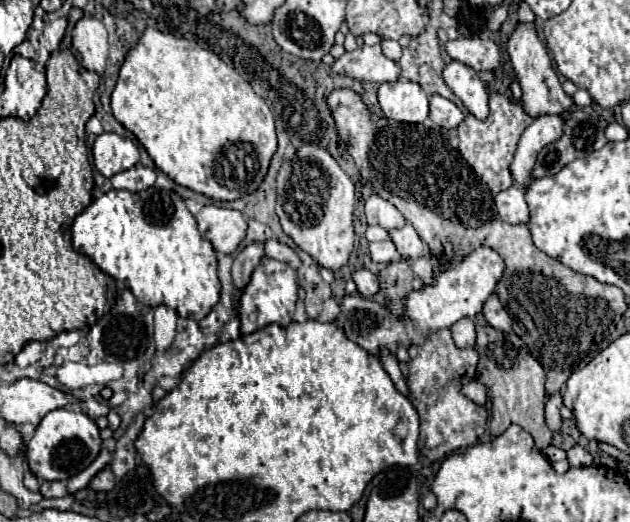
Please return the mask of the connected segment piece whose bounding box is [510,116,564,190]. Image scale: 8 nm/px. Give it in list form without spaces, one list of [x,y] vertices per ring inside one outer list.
[[[540,116],[522,132],[514,160],[510,164],[512,180],[518,188],[526,190],[530,186],[536,156],[546,144],[558,140],[562,134],[562,120],[562,116]]]

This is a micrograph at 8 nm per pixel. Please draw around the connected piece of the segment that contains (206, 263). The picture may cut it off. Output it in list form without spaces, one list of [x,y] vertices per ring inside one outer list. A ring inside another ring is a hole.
[[[148,188],[144,192],[110,190],[96,198],[72,224],[72,244],[74,248],[88,256],[102,272],[110,274],[114,280],[126,282],[138,302],[146,306],[166,304],[178,312],[180,318],[204,320],[208,312],[220,300],[220,280],[216,276],[216,250],[210,240],[202,238],[196,220],[186,208],[184,200],[172,190]]]

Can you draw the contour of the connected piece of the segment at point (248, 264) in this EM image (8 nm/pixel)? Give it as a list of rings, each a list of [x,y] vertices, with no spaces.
[[[252,242],[248,244],[244,250],[238,252],[238,256],[234,258],[234,264],[232,264],[232,278],[234,278],[234,286],[236,286],[236,302],[238,302],[238,296],[240,296],[240,290],[248,284],[250,280],[250,274],[252,270],[256,268],[258,260],[264,256],[264,242]]]

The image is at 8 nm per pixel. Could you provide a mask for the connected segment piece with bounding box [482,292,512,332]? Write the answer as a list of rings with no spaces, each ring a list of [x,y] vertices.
[[[496,292],[484,302],[484,310],[482,310],[482,312],[484,312],[486,322],[488,322],[492,328],[502,330],[502,332],[508,332],[508,330],[512,328],[512,318],[508,316],[508,312],[506,312],[506,308],[504,308],[504,304],[500,302],[500,298],[498,298]]]

